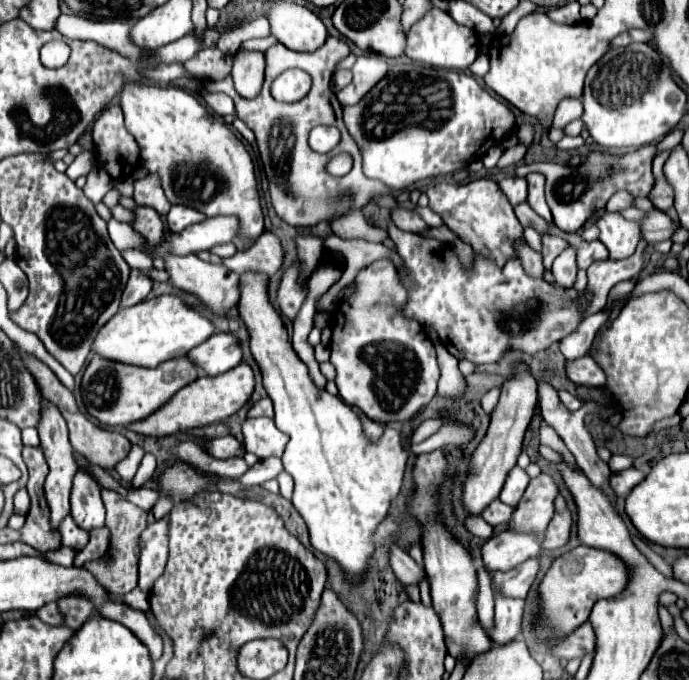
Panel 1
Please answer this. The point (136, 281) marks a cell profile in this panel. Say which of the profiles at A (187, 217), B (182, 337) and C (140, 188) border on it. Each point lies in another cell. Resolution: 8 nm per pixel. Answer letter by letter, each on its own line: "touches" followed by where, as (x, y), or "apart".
A: apart
B: touches (135, 304)
C: apart

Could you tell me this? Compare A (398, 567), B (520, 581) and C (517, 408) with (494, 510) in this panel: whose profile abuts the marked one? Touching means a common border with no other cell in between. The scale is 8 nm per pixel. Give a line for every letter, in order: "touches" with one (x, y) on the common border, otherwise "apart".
A: apart
B: apart
C: touches (488, 504)

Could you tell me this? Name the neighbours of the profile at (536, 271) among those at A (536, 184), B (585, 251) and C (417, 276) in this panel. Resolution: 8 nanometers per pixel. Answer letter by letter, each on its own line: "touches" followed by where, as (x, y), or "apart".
A: apart
B: apart
C: touches (526, 272)

